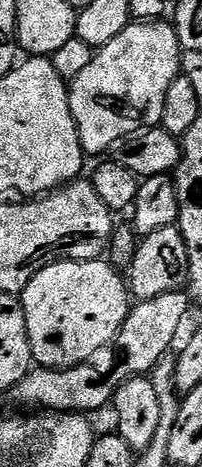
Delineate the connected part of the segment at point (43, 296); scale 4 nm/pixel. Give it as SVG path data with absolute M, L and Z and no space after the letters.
M106 259L59 260L45 266L24 286L21 303L32 361L41 368L72 368L84 364L86 360L96 359L110 345L127 321L133 307L133 297L124 273Z

